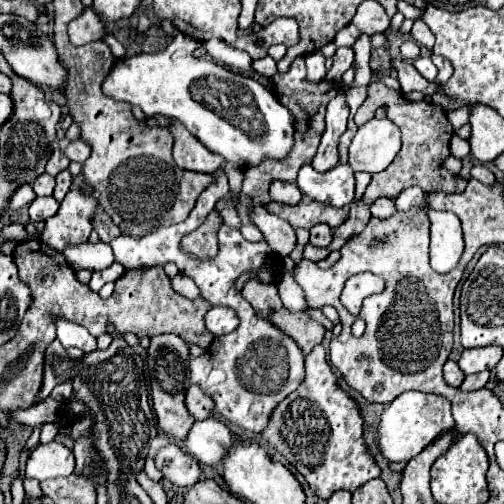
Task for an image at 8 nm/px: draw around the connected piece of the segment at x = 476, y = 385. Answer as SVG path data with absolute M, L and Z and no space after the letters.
M490 371L474 373L474 375L470 375L470 377L464 379L464 383L460 385L460 389L462 389L462 391L476 391L476 389L480 389L480 387L486 387L488 377L490 377Z

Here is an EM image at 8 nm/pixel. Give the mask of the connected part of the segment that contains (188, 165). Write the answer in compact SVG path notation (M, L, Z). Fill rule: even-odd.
M172 121L170 133L174 135L174 159L180 169L188 171L198 171L198 173L214 173L224 159L212 151L208 151L184 125Z

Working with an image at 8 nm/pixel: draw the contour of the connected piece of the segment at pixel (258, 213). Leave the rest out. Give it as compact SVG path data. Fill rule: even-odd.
M262 203L252 205L250 219L256 225L256 229L260 229L260 233L264 235L264 239L276 255L288 257L292 253L292 249L296 247L296 235L290 223L284 223L278 215L268 213Z

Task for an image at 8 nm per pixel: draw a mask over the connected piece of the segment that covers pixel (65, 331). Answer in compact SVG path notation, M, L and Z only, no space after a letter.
M64 317L55 318L56 334L64 347L78 347L84 349L84 353L90 353L97 349L97 341L82 325L68 323Z

